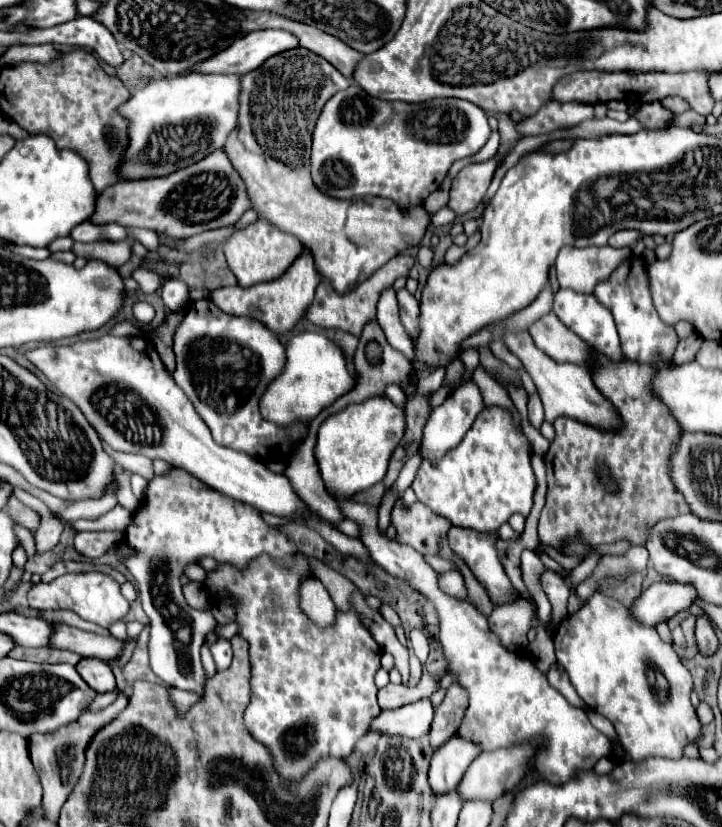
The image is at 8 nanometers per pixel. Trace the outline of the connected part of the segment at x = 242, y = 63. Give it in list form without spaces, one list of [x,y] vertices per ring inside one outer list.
[[[280,29],[252,31],[236,39],[234,45],[230,45],[226,51],[220,51],[212,55],[210,59],[206,59],[204,63],[192,67],[192,71],[246,75],[248,71],[254,71],[256,67],[260,67],[272,55],[278,55],[296,47],[300,47],[300,43],[288,31],[280,31]]]

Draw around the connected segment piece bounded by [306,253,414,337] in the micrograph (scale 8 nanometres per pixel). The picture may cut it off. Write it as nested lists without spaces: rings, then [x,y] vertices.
[[[400,253],[394,259],[390,259],[384,267],[380,267],[372,277],[368,277],[366,281],[362,281],[358,287],[354,287],[350,293],[344,293],[344,295],[338,295],[334,291],[332,283],[328,283],[324,279],[318,285],[318,289],[316,289],[316,297],[314,297],[312,305],[306,309],[306,319],[312,321],[318,327],[324,327],[324,329],[344,329],[346,333],[352,333],[352,335],[360,337],[364,325],[376,319],[376,305],[378,305],[380,293],[384,289],[392,287],[392,283],[398,277],[408,277],[408,271],[412,269],[412,265],[414,265],[414,257]]]

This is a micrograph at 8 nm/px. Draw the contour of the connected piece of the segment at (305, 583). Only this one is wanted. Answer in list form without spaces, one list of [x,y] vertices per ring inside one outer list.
[[[304,577],[298,589],[298,603],[302,613],[316,625],[316,627],[332,627],[336,619],[336,607],[324,589],[324,585],[314,577]]]

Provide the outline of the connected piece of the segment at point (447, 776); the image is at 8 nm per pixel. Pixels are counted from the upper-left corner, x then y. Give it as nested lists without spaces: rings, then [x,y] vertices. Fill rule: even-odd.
[[[454,735],[448,739],[448,743],[440,745],[434,751],[428,781],[434,793],[448,793],[456,789],[456,783],[464,777],[464,771],[472,765],[472,759],[476,759],[482,753],[478,743],[466,741],[460,735]]]

